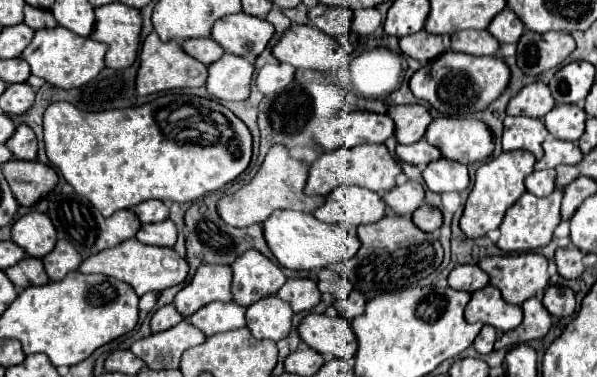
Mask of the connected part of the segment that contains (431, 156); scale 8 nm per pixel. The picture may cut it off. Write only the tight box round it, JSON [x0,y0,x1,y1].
[396,140,442,166]

